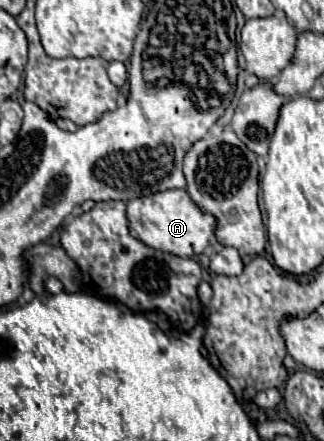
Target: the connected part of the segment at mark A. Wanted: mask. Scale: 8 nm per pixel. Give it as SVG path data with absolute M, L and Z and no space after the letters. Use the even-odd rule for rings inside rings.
M169 189L127 201L127 221L139 241L179 257L193 257L203 253L215 229L215 219L207 213L201 213L183 189Z

